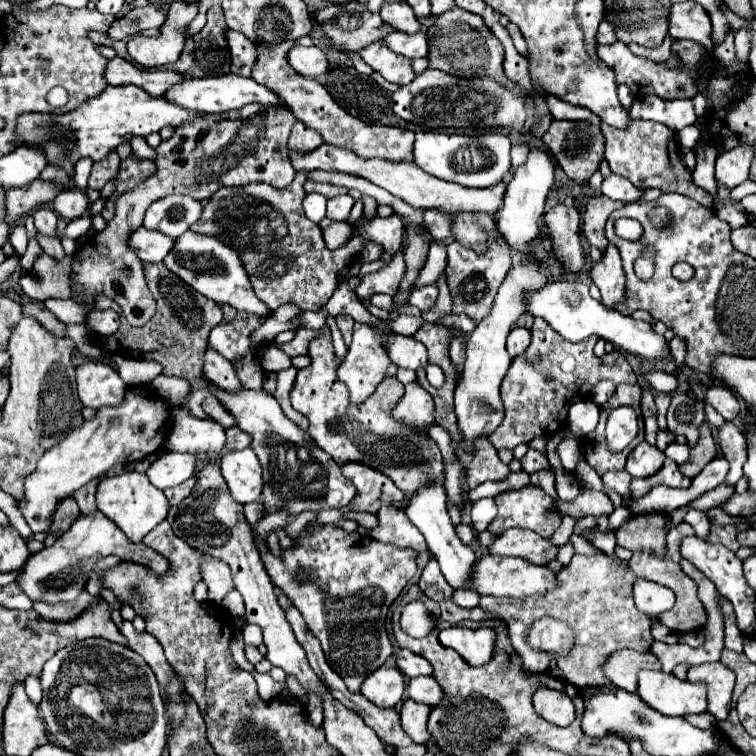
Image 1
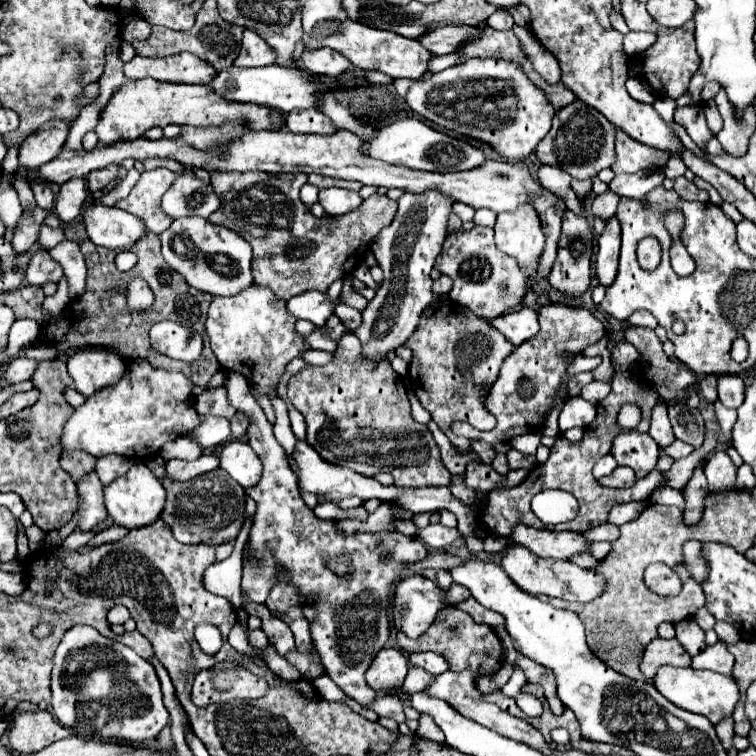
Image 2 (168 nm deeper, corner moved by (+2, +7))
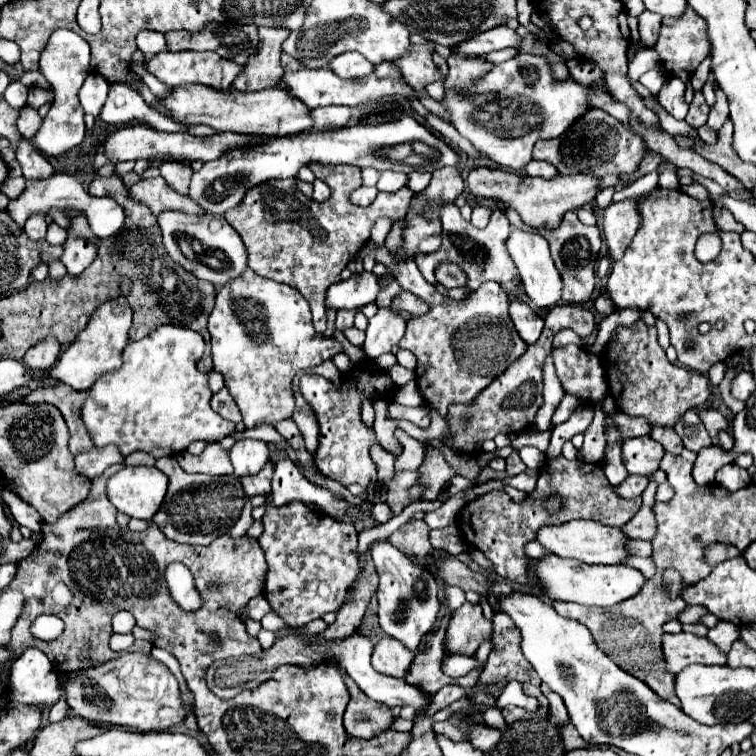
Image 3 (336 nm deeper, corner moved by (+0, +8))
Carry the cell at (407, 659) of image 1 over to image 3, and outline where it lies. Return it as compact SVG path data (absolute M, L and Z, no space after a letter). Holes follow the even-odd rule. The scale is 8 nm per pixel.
M447 655L443 659L443 673L449 675L449 677L463 677L467 673L471 673L473 669L483 669L485 663L479 663L477 659L473 657L467 657L467 655Z

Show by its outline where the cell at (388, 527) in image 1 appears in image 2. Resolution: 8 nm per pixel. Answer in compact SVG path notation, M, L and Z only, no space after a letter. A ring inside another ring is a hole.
M429 524L427 528L423 528L423 544L431 550L449 548L456 540L465 541L457 528L447 528L443 524Z

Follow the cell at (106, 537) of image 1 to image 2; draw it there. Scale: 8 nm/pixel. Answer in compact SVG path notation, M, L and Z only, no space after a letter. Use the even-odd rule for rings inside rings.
M91 472L89 476L77 482L79 492L79 510L77 510L77 530L93 532L95 528L103 526L107 520L105 500L103 500L103 484L99 482L97 474Z

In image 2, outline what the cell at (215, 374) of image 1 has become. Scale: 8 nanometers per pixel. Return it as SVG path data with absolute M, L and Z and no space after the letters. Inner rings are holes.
M221 372L225 376L223 386L227 390L229 404L249 416L247 442L263 462L263 476L259 484L247 490L247 494L257 502L257 512L253 516L245 546L247 558L243 560L241 588L253 602L261 604L279 584L279 574L289 576L289 582L303 594L305 604L315 610L311 638L329 678L349 698L365 706L377 698L377 692L373 692L365 682L365 672L389 638L387 610L393 586L411 562L419 562L427 556L427 548L415 536L399 532L345 534L337 528L337 520L317 518L305 506L297 490L297 476L273 434L273 424L255 402L249 382L237 372ZM343 556L349 562L349 572L345 576L337 576L327 562Z

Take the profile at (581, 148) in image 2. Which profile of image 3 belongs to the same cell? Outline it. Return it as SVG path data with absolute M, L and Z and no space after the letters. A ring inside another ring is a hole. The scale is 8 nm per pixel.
M601 109L587 111L561 137L537 141L533 147L533 159L551 163L553 167L557 167L561 175L587 173L593 177L619 175L619 173L631 175L639 169L639 163L645 159L645 153L647 153L647 147L643 139Z

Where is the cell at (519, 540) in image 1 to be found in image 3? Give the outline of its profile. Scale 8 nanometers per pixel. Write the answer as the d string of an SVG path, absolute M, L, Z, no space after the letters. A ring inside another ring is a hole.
M569 521L563 525L547 525L539 529L537 541L547 547L551 553L559 557L569 557L569 559L579 559L583 563L603 563L603 565L619 565L631 553L627 551L627 541L629 537L619 529L619 527L607 527L595 521Z

